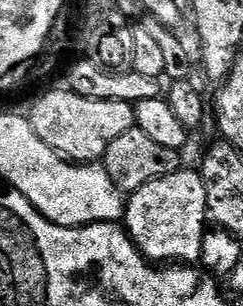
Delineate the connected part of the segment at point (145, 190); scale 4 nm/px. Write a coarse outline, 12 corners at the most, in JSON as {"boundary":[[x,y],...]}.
{"boundary":[[197,169],[129,195],[124,229],[154,264],[194,264],[208,229]]}

